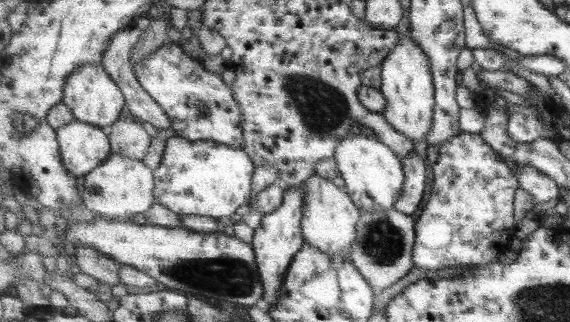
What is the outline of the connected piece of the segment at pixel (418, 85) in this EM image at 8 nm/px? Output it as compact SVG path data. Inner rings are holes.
M411 33L408 38L400 39L396 48L389 54L387 59L384 59L382 65L382 85L380 92L385 96L387 100L387 107L384 111L385 118L389 120L389 124L401 132L401 134L407 136L409 140L417 140L417 142L426 142L433 124L435 124L435 112L436 108L436 82L433 76L432 61L429 60L429 56L425 54L425 50L417 45L412 40Z

